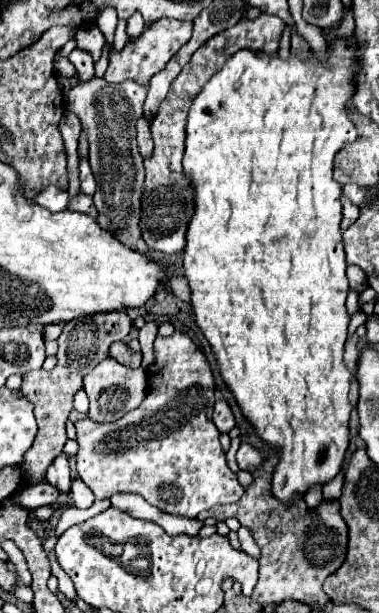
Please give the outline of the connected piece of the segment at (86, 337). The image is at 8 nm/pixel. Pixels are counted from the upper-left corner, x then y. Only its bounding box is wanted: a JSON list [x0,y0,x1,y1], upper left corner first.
[21,310,133,484]

